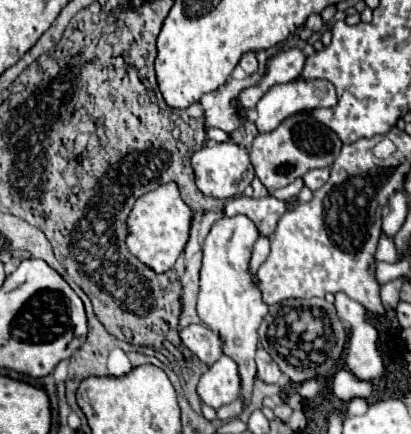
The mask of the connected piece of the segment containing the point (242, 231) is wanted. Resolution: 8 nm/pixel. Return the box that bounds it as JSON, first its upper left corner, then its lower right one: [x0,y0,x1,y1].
[197,216,267,408]

